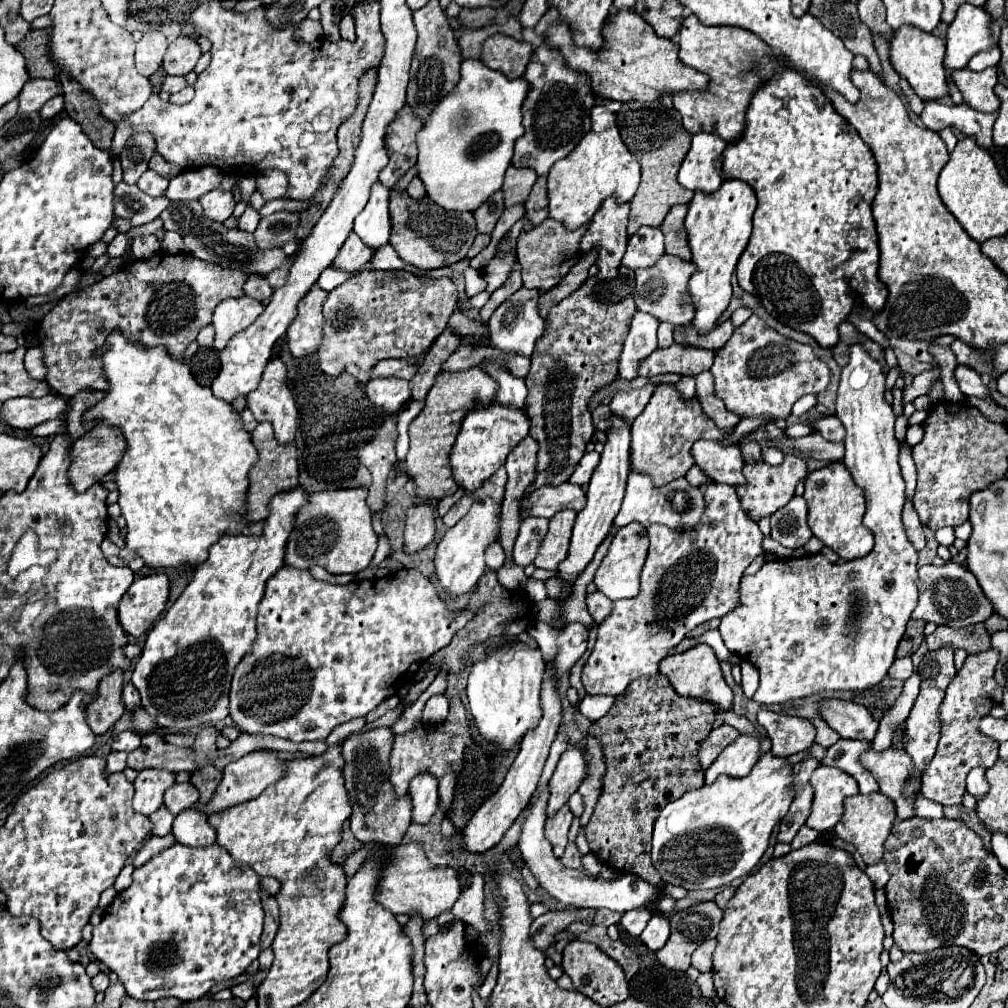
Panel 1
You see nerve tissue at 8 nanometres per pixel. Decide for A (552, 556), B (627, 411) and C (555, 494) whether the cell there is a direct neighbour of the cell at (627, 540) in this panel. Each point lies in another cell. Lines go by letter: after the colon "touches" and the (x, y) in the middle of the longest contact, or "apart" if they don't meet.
A: apart
B: apart
C: apart

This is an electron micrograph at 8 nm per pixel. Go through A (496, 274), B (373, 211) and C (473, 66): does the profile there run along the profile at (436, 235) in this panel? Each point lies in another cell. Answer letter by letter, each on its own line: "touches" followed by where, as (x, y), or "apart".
A: apart
B: touches (389, 215)
C: touches (445, 208)

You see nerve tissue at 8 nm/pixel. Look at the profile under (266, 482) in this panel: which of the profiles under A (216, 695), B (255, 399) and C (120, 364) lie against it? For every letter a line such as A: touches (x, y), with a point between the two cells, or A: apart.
A: touches (274, 497)
B: touches (274, 432)
C: touches (249, 481)

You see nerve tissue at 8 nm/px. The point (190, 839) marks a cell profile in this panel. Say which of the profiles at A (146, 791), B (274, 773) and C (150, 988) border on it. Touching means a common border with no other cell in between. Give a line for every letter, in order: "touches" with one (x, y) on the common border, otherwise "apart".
A: apart
B: touches (199, 811)
C: touches (193, 846)

